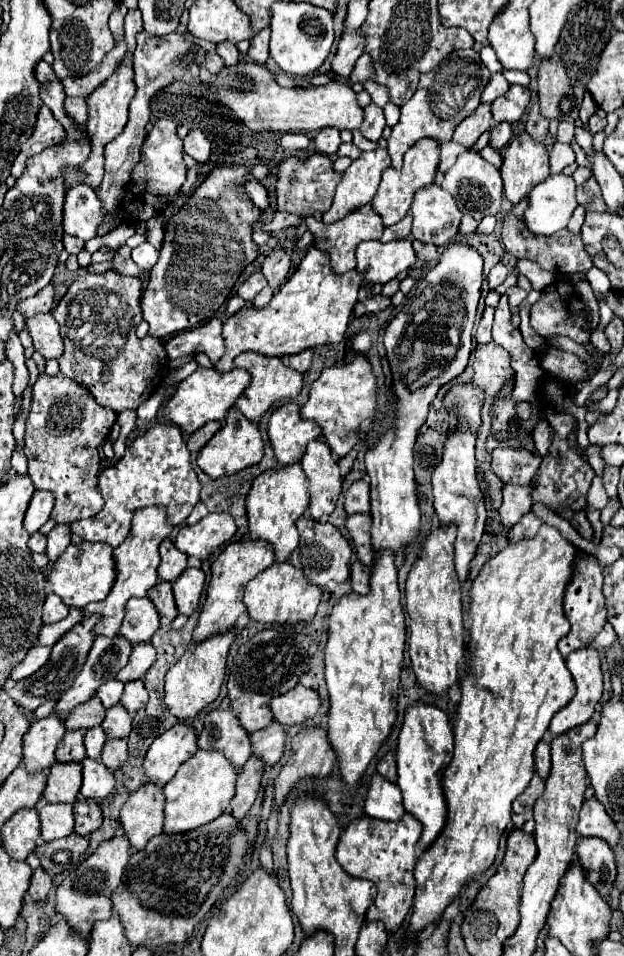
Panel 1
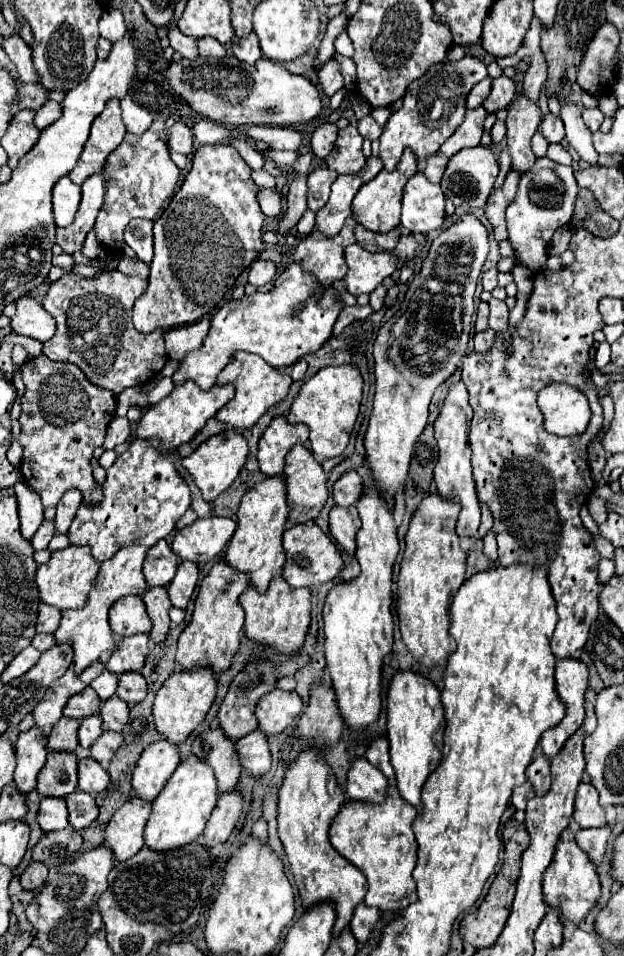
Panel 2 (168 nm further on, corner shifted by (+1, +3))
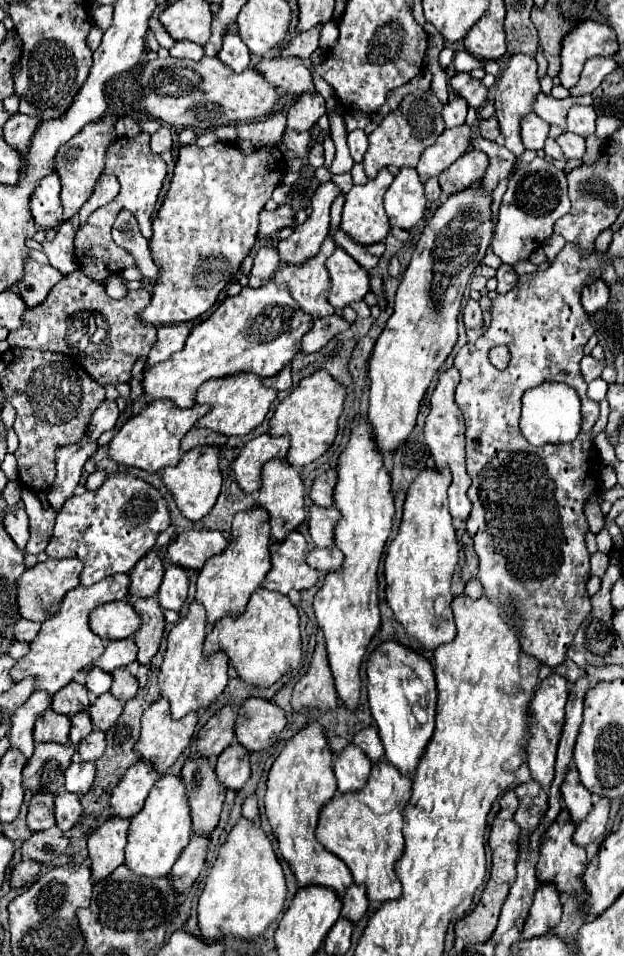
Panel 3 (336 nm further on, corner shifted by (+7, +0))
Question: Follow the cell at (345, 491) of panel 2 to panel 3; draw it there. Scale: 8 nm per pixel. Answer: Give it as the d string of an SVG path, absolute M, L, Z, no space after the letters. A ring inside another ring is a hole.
M328 470L326 474L318 476L312 490L310 490L310 498L316 506L324 506L330 508L334 502L334 484L338 480L338 472L336 470Z

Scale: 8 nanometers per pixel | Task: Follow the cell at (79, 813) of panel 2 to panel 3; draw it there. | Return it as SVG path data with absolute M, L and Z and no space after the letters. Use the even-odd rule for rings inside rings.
M64 792L64 794L56 796L54 806L56 806L56 826L62 832L70 830L78 822L78 818L82 816L82 804L76 794Z

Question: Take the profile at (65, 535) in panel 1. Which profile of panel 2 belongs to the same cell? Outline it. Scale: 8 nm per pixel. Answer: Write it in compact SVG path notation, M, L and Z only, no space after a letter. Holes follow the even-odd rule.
M68 489L62 495L62 499L60 499L58 507L56 507L58 511L56 511L56 519L54 519L58 535L64 535L68 531L68 525L72 523L72 517L76 515L76 509L80 507L80 503L82 503L80 489Z

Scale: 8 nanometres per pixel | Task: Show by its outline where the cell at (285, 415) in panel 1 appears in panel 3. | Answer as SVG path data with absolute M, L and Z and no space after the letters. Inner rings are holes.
M262 434L254 440L250 440L240 456L232 462L234 478L238 480L240 488L246 494L252 494L258 490L258 472L262 472L262 464L268 460L280 456L284 458L290 448L290 436L274 438L270 434Z

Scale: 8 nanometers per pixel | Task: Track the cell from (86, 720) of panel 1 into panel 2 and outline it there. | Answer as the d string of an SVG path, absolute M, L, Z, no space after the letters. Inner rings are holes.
M86 687L84 691L76 693L74 697L68 699L66 707L64 707L64 715L74 717L74 719L84 719L90 715L96 715L100 709L100 697L94 693L92 687Z

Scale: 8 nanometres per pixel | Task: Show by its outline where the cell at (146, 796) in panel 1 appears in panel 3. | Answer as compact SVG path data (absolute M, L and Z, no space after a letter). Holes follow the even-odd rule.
M112 816L88 838L88 856L92 860L90 870L94 880L102 880L124 862L128 828L130 818Z

